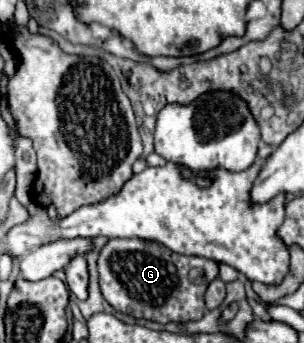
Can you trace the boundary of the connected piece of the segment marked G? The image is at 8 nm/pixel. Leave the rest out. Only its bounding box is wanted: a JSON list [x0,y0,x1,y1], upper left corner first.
[98,238,218,324]

